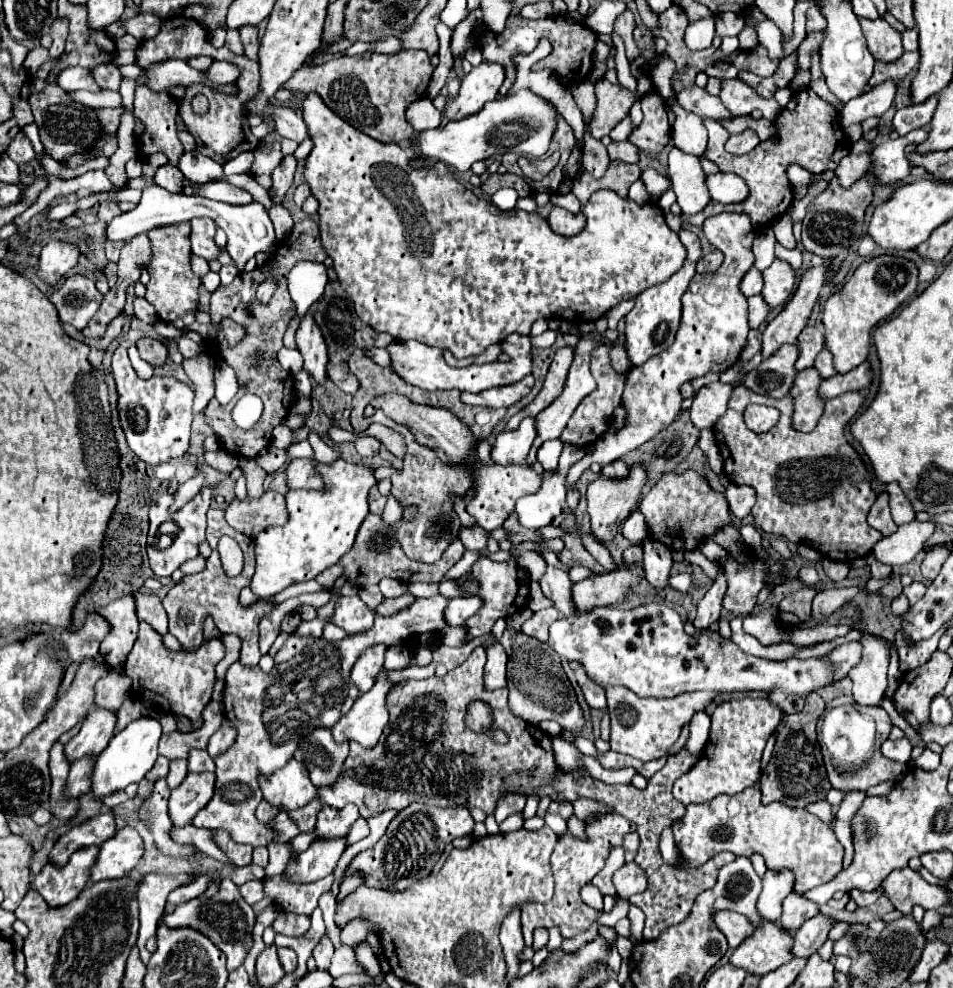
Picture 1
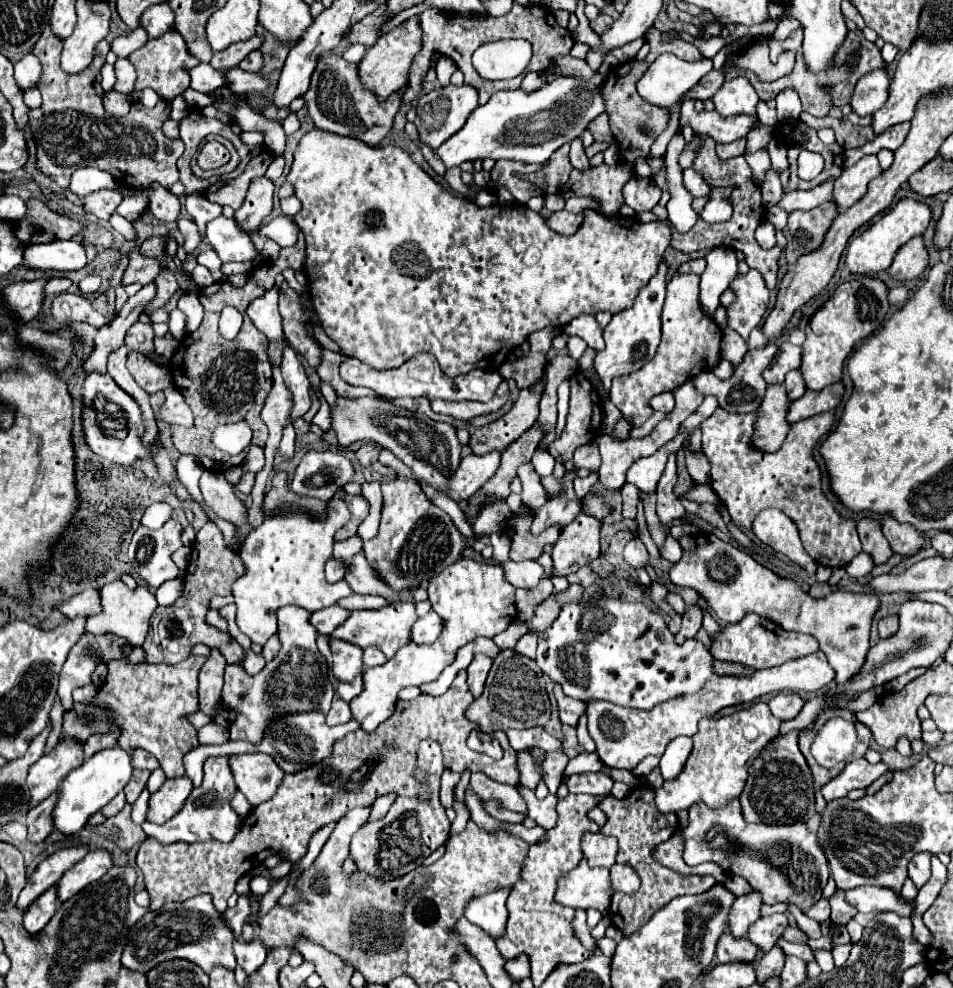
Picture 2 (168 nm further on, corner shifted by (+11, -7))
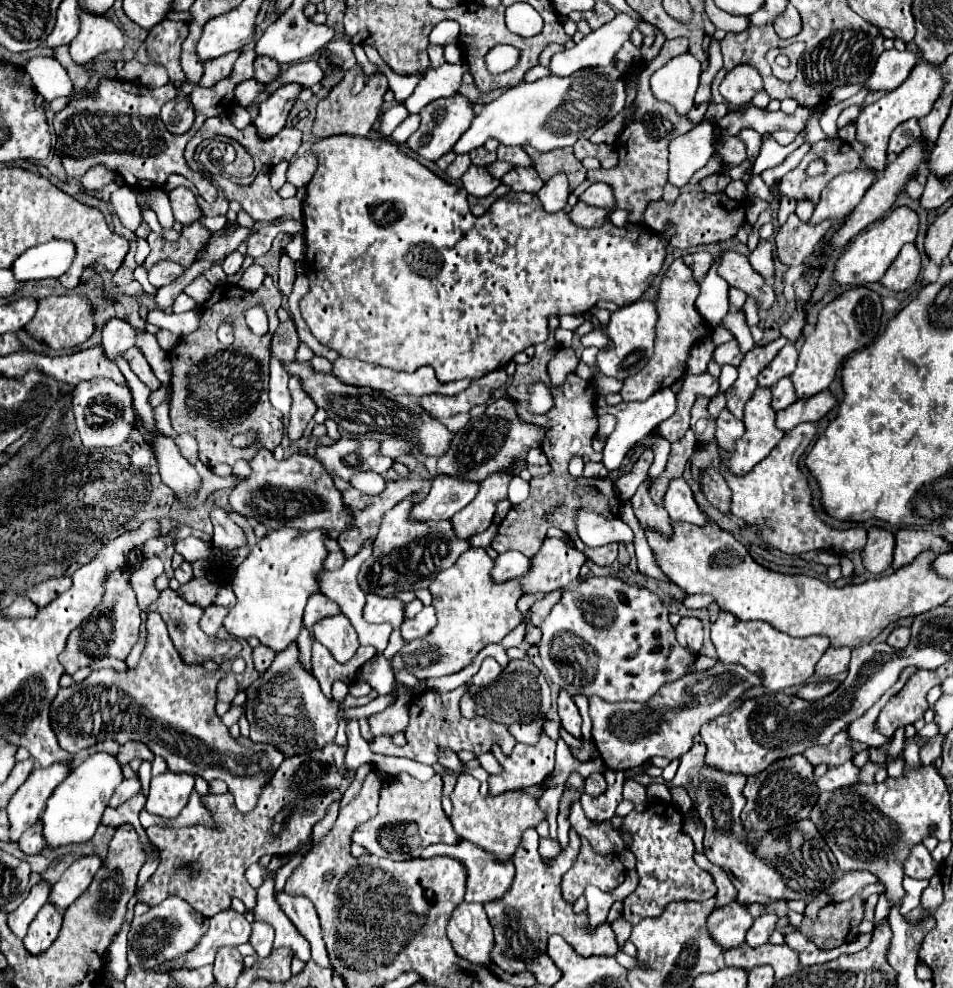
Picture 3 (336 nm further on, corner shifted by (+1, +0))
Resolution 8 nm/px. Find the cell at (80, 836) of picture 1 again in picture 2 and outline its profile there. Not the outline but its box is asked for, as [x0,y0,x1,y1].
[17,846,89,912]

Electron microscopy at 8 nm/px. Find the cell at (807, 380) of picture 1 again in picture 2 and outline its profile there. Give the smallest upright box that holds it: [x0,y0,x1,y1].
[753,384,789,452]

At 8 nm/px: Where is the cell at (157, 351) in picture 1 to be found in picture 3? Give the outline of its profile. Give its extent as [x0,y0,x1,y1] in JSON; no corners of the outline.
[125,349,161,391]

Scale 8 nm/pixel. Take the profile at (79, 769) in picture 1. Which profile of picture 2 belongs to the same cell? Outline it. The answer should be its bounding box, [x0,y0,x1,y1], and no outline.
[27,794,57,842]

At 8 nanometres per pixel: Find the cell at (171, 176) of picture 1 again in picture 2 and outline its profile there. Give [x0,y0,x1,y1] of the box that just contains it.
[147,184,181,222]

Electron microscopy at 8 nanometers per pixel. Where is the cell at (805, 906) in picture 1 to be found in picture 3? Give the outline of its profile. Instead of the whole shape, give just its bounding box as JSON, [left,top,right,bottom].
[745,913,779,947]

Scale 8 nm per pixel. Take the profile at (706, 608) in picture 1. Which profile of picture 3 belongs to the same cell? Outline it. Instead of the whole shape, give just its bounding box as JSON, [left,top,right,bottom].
[675,617,703,651]

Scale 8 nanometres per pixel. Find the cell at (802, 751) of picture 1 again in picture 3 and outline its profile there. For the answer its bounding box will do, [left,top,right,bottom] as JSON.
[743,753,819,831]

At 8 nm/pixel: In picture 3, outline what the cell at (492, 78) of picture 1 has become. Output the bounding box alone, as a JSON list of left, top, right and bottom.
[407,93,475,161]

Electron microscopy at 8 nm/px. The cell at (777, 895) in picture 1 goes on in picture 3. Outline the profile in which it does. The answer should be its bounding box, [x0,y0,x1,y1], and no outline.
[709,901,753,949]

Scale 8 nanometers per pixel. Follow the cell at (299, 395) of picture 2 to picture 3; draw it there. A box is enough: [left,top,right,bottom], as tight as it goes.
[287,377,317,441]

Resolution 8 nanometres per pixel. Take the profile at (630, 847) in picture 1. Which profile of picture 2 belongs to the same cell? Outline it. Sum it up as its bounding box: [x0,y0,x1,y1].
[581,832,617,868]

